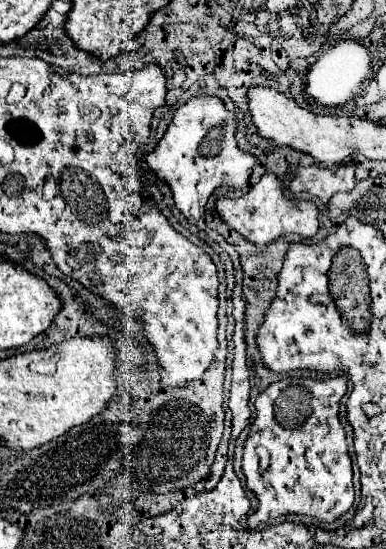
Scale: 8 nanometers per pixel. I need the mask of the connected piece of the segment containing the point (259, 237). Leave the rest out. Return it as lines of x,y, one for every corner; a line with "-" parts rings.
265,174
245,196
231,200
231,198
219,198
217,200
217,212
221,220
235,232
239,232
245,240
267,246
269,242
287,236
287,234
299,234
301,238
315,236
319,222
317,222
317,206
307,200
287,200
281,194
281,180
275,174

